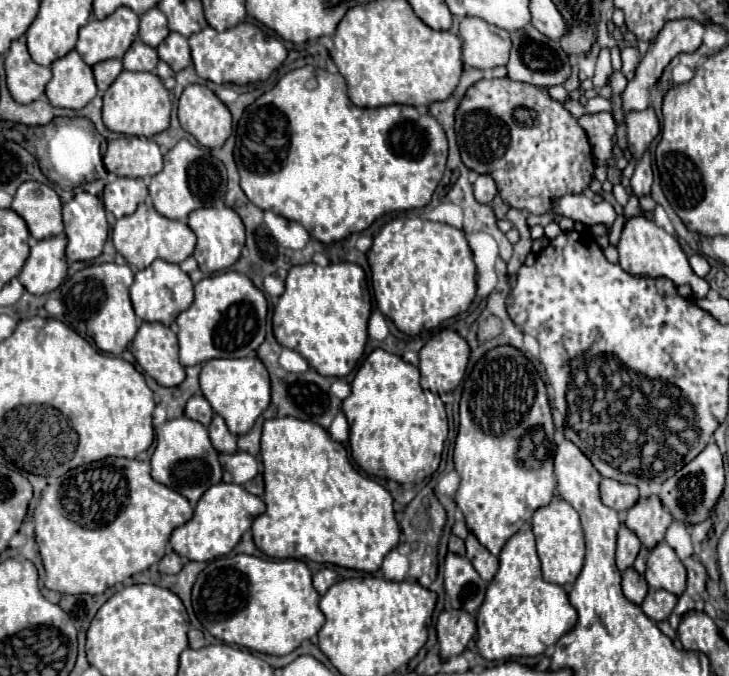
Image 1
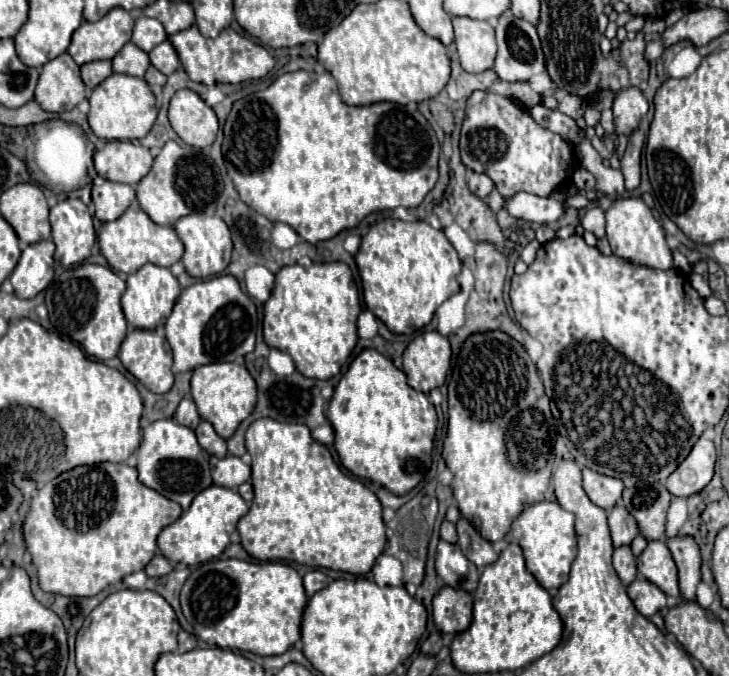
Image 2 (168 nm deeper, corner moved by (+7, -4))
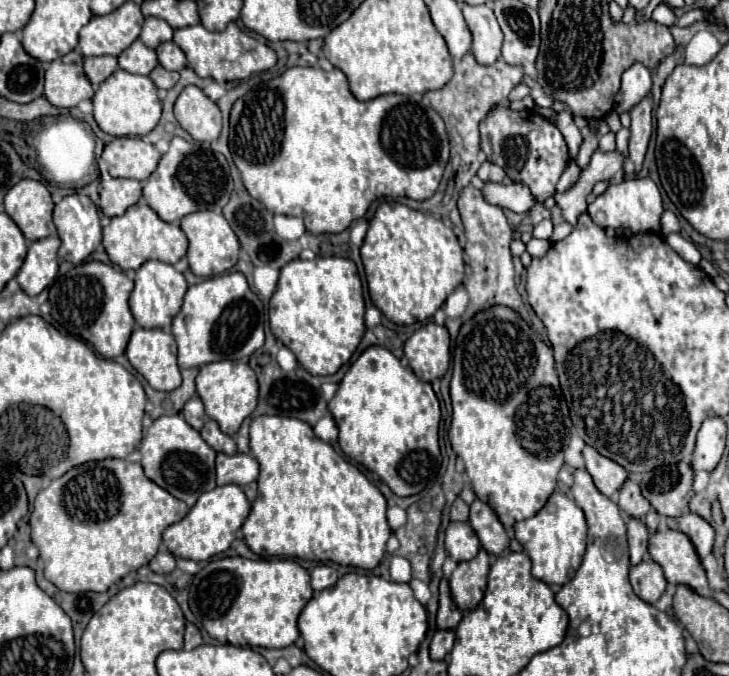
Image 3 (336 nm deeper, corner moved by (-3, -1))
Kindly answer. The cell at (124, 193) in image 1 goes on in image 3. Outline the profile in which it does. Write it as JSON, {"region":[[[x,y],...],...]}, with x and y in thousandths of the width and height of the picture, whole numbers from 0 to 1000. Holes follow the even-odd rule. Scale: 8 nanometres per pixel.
{"region":[[[140,265],[137,268],[137,309],[145,321],[165,321],[173,309],[195,291],[195,274],[187,265]]]}

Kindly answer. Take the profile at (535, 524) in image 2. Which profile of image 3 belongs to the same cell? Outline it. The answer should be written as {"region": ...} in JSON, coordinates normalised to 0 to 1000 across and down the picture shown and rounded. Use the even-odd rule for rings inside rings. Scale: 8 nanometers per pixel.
{"region":[[[768,726],[757,729],[733,765],[705,777],[705,788],[730,827],[730,851],[735,857],[752,865],[774,865],[790,851],[804,815],[804,768],[798,753],[779,732]]]}

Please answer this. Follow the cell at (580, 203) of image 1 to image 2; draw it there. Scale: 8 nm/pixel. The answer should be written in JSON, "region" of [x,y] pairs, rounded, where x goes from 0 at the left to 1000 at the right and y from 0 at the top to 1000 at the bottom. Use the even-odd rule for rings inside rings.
{"region":[[[711,284],[691,296],[691,308],[700,320],[722,325],[727,331],[752,331],[768,322],[774,314],[771,299],[757,293],[741,293],[724,284]]]}

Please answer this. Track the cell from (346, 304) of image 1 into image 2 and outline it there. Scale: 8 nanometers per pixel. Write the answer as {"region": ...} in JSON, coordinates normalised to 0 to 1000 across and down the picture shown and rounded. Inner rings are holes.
{"region":[[[450,388],[450,391],[428,391],[422,396],[412,391],[390,393],[379,405],[373,438],[362,447],[362,506],[370,515],[381,515],[395,521],[403,533],[403,541],[420,559],[450,562],[466,550],[475,538],[480,521],[488,512],[488,470],[494,464],[494,441],[491,426],[483,414],[483,402],[472,388]]]}

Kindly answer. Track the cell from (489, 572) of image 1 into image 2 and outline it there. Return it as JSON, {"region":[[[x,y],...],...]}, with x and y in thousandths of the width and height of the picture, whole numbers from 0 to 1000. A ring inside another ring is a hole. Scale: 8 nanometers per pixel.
{"region":[[[631,766],[626,778],[628,778],[628,805],[645,831],[650,831],[656,840],[680,831],[683,820],[678,817],[675,802],[664,799],[639,766]]]}

